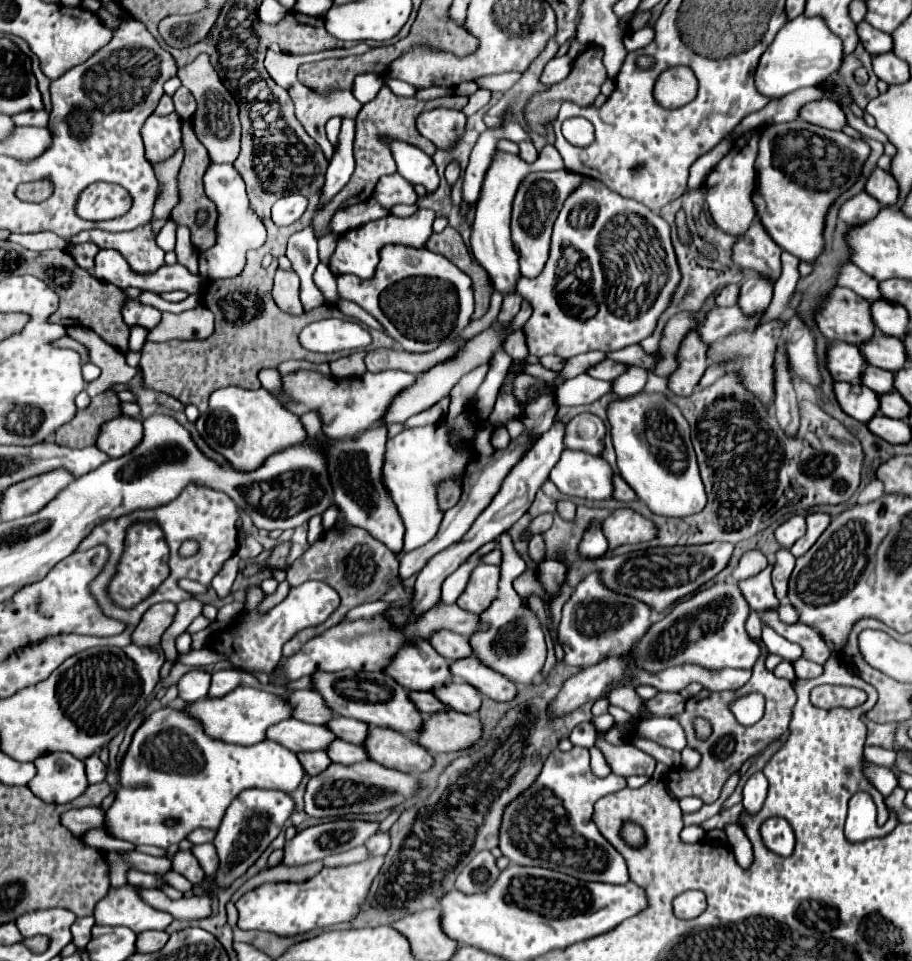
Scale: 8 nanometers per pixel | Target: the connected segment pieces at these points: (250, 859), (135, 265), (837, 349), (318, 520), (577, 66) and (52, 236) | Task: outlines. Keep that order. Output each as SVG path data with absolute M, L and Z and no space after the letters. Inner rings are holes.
M256 787L244 789L232 801L214 837L214 845L220 861L214 873L218 889L230 887L256 863L256 859L266 851L266 847L280 835L292 813L294 813L294 799L290 793L280 789L256 789Z
M150 223L130 233L92 233L92 243L100 241L108 243L108 249L118 249L134 271L154 271L164 263L164 251L156 245Z
M830 343L826 351L826 369L834 381L858 381L862 373L864 357L856 345Z
M322 515L312 517L308 523L310 523L310 529L308 529L308 541L314 543L314 541L318 541L320 535L324 533L324 529L322 529Z
M590 47L586 49L572 65L572 73L562 81L562 83L556 83L552 85L550 89L542 91L542 93L536 93L536 97L530 101L528 109L526 109L526 119L528 123L538 131L538 133L544 133L544 121L554 121L554 117L558 115L558 109L562 105L562 101L574 101L576 105L582 105L582 107L588 107L594 103L594 99L600 95L600 85L606 81L606 69L602 65L602 49L600 47ZM546 101L548 103L548 109L544 113L538 113L536 107L538 103Z
M42 231L42 233L30 233L30 235L10 235L8 241L14 241L30 251L48 251L48 249L66 249L68 241L58 237L56 233Z

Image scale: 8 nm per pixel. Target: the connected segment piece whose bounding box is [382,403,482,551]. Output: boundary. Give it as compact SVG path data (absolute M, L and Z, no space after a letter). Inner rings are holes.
M470 403L464 407L464 411L452 421L452 423L432 423L432 425L424 425L424 427L414 427L414 429L406 429L402 433L398 433L396 437L392 437L386 443L386 455L384 455L384 467L382 467L382 483L392 499L392 503L396 505L396 511L404 523L404 551L412 551L418 549L422 545L426 545L436 533L438 527L442 523L442 509L438 505L438 485L450 479L462 479L466 465L474 459L474 439L476 433L482 425L482 415L480 411ZM452 435L458 439L458 445L452 445Z

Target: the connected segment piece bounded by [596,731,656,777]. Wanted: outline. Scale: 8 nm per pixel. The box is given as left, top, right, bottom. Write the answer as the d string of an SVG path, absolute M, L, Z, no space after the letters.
M596 733L596 747L602 751L602 755L606 757L606 763L610 765L614 775L622 775L622 777L630 777L630 775L646 775L652 777L654 767L656 767L656 759L650 757L648 753L636 749L630 743L622 743L622 745L612 745L608 743L602 733Z

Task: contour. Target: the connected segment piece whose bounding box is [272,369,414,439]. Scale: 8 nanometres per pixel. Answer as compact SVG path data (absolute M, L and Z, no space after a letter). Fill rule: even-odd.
M298 369L294 373L282 375L282 397L278 395L272 397L278 403L282 401L282 405L298 417L316 411L322 419L322 433L326 437L348 439L374 427L382 419L382 413L386 413L390 397L394 397L394 393L400 393L402 387L412 383L414 375L404 371L382 371L382 373L366 371L360 377L326 377L310 369Z

